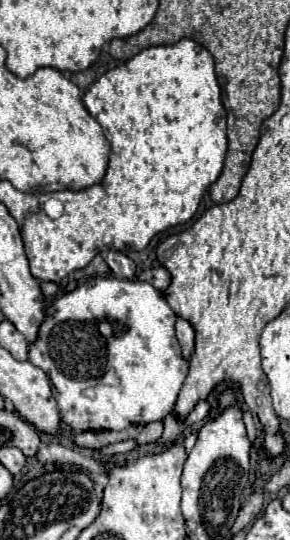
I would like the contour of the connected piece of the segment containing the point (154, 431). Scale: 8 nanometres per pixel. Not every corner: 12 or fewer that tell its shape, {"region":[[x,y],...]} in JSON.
{"region":[[150,422],[136,438],[140,446],[152,444],[162,436],[164,424]]}

